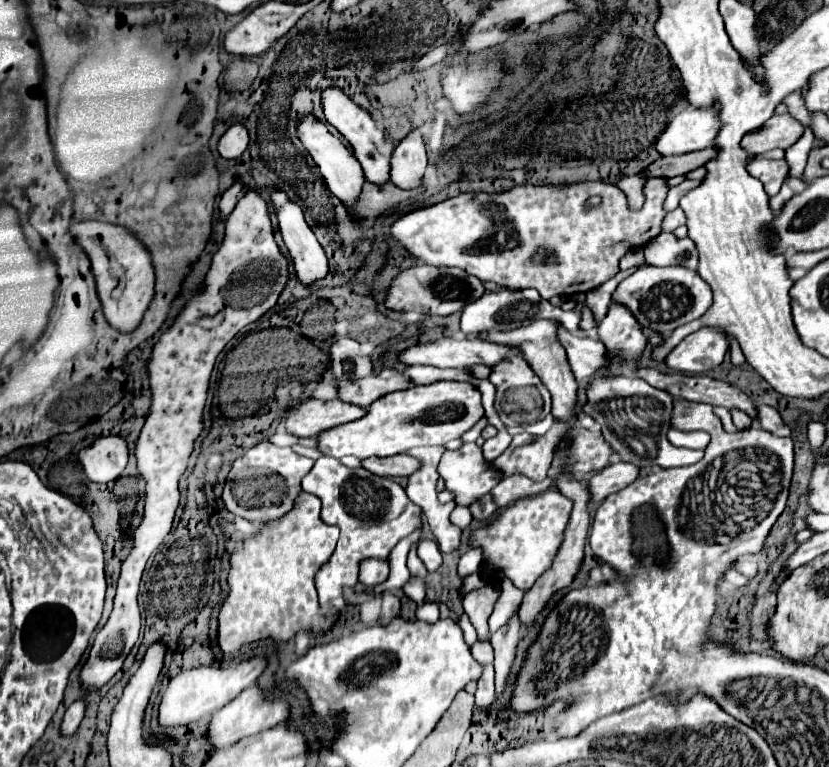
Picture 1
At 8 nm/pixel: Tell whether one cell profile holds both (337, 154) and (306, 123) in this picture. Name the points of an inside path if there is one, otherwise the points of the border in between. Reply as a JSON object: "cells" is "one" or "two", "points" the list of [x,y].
{"cells":"one","points":[[315,142]]}

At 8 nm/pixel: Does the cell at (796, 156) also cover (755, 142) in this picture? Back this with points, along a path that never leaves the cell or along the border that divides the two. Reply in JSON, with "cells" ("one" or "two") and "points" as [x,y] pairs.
{"cells":"two","points":[[785,150],[791,147],[791,145],[794,145],[796,142],[798,142],[799,137],[803,134],[804,126]]}

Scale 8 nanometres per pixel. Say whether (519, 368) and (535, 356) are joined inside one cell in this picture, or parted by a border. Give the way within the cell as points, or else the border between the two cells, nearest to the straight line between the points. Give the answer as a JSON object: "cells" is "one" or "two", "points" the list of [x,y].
{"cells":"two","points":[[515,352],[523,356],[523,359],[529,363],[531,369],[539,376],[543,385],[549,390],[552,399],[551,412]]}

